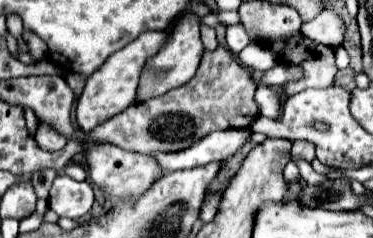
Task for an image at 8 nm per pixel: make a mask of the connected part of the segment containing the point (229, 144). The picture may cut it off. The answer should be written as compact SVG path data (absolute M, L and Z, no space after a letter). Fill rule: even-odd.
M251 130L213 132L187 150L169 152L169 154L155 152L155 158L161 164L161 168L165 168L167 172L181 170L181 168L197 168L237 154L249 142L249 138L251 138Z

